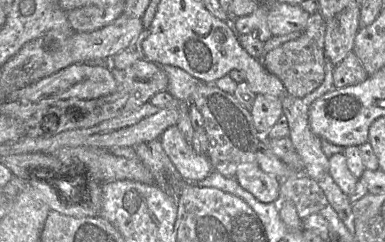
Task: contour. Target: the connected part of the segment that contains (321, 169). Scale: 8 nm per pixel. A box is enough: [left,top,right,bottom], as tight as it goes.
[281,74,335,182]

